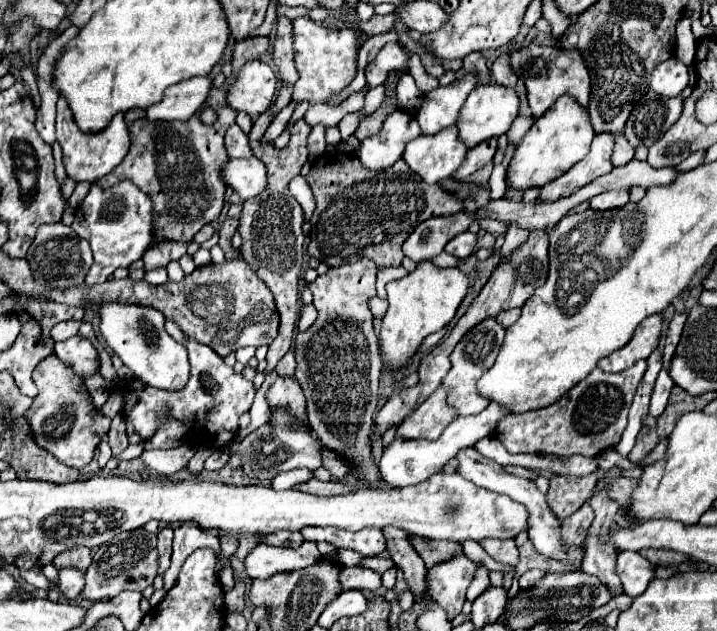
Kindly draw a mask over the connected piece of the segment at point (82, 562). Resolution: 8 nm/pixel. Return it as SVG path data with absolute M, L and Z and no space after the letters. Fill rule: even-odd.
M77 546L71 550L65 550L61 554L57 554L57 558L53 560L53 564L59 566L79 566L79 570L87 570L87 566L91 564L91 550L85 546Z

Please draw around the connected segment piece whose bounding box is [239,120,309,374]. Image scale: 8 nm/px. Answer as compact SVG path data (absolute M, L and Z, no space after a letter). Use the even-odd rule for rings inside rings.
M305 120L295 122L291 130L291 142L283 150L275 148L269 142L259 141L257 143L251 139L251 135L249 137L254 156L267 166L269 184L267 184L267 190L263 190L263 194L249 198L243 204L243 212L239 220L239 232L243 236L241 256L251 266L251 270L261 278L261 282L265 282L265 286L271 290L277 312L281 316L279 334L269 344L265 374L275 370L277 360L291 348L295 324L299 318L299 278L303 270L303 242L305 242L305 236L301 230L303 210L295 198L287 198L287 184L291 178L295 178L301 172L301 166L307 162L307 156L309 156L305 148L307 134L309 134L307 122Z

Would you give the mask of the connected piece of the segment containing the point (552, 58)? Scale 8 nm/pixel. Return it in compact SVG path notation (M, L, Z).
M537 44L511 50L511 66L515 74L523 76L525 80L529 106L535 118L543 116L543 112L549 110L553 102L563 94L569 94L581 106L587 106L589 92L591 92L591 74L589 74L583 54L579 52L581 50L565 50L565 48L555 48L555 46L537 46Z

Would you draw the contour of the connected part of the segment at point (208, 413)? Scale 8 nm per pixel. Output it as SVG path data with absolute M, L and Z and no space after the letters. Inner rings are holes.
M167 320L167 332L177 342L183 342L183 346L187 346L191 362L191 378L187 386L177 392L169 392L169 390L149 388L147 384L141 384L139 380L133 378L133 382L125 382L125 388L121 390L125 402L123 416L133 424L135 432L143 440L149 440L153 436L153 432L156 432L163 418L173 416L189 424L191 430L197 432L197 438L203 438L205 434L203 440L211 444L211 448L223 448L225 444L229 446L237 438L239 418L251 408L255 396L253 382L249 382L243 374L237 374L231 366L227 366L213 348L189 338L175 322Z

